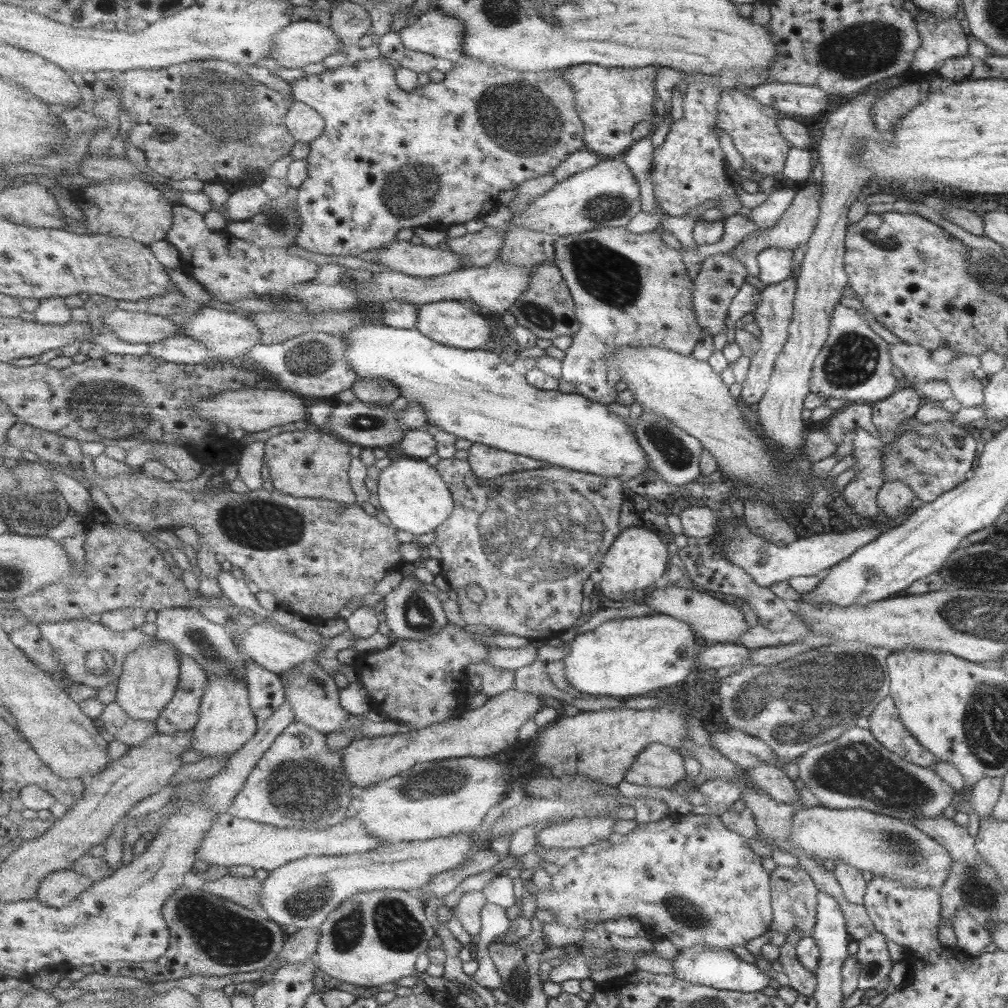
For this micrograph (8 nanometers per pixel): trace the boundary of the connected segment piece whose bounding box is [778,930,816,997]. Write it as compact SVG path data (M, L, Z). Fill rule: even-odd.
M793 930L786 934L784 946L779 947L780 956L778 963L781 964L783 973L789 978L789 986L798 992L798 995L812 997L816 991L814 973L806 970L796 957L796 944L802 939L802 932Z

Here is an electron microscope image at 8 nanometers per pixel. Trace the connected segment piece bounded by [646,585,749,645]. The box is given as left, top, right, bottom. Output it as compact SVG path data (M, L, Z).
M669 585L665 589L654 588L646 598L648 607L655 609L658 613L674 616L679 620L686 621L697 632L699 638L706 639L708 644L722 642L724 644L737 644L737 640L749 629L740 608L736 609L722 600L717 600L710 594L691 589L690 587L678 587Z

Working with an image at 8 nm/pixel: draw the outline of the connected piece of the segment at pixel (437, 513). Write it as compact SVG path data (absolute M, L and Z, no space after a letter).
M410 457L393 462L381 472L378 494L381 507L391 524L398 530L406 530L418 536L435 533L454 515L457 507L448 483L436 466Z

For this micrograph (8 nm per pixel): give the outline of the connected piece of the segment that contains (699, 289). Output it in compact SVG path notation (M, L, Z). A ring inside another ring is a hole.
M732 251L710 255L702 263L701 270L694 281L695 313L699 325L702 325L708 336L713 337L720 331L726 331L725 320L728 316L728 306L730 306L734 294L744 284L748 272L742 266L742 261L739 261Z

